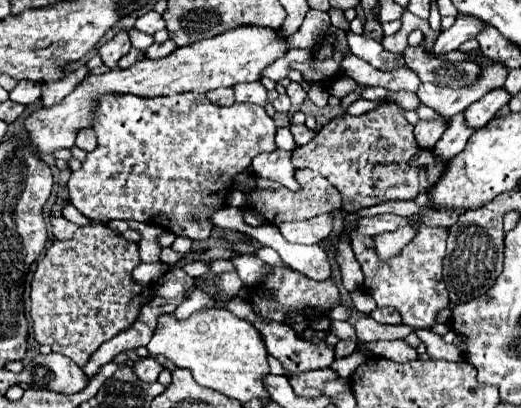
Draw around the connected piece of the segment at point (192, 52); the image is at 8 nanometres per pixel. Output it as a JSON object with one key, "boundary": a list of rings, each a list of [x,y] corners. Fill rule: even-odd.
{"boundary":[[[238,26],[234,30],[226,30],[210,40],[194,42],[188,46],[178,48],[174,54],[160,58],[160,60],[142,60],[130,66],[128,70],[116,68],[112,72],[100,74],[100,76],[88,76],[70,92],[62,102],[40,108],[32,112],[24,120],[24,130],[28,132],[32,144],[42,154],[54,154],[62,148],[72,148],[76,134],[80,128],[90,128],[90,118],[94,112],[94,106],[98,104],[98,98],[108,92],[128,92],[138,96],[170,96],[180,92],[200,92],[206,94],[214,88],[234,86],[238,82],[254,82],[262,78],[262,72],[276,62],[278,58],[286,56],[288,52],[286,36],[280,34],[276,28],[264,28],[264,26]]]}

